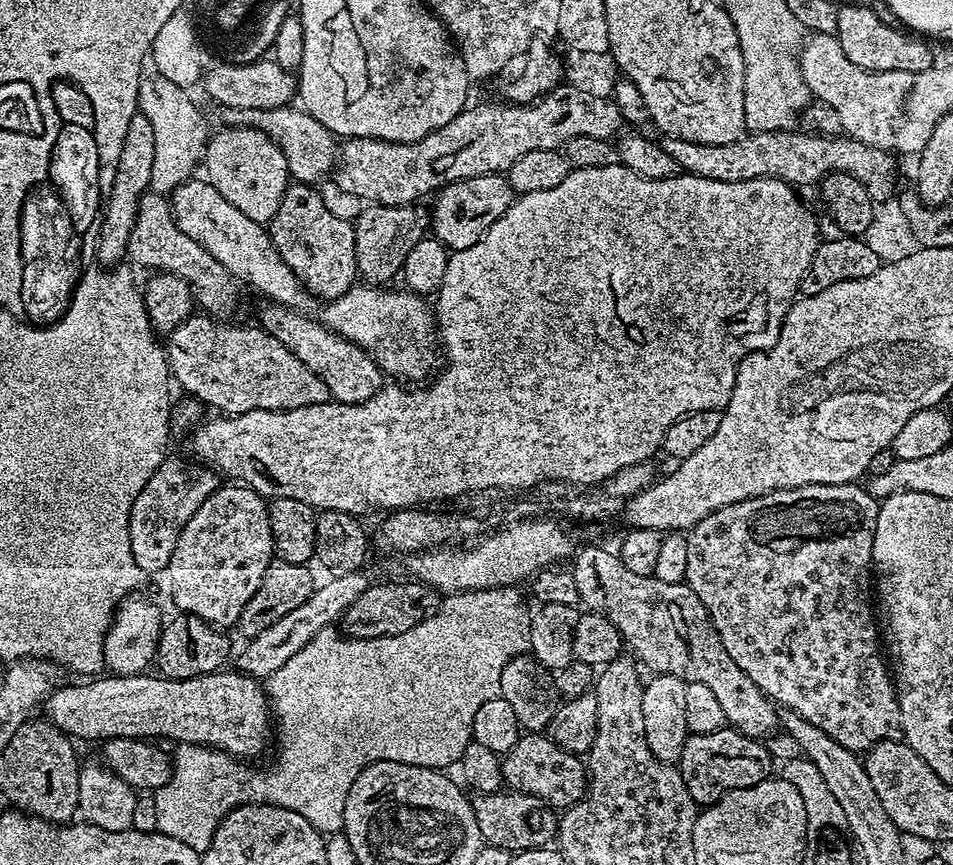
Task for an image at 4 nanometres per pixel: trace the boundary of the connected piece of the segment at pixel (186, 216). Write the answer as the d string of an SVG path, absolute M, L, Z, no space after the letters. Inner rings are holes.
M196 179L183 180L170 193L172 217L178 230L194 238L194 242L198 242L206 254L222 262L222 266L226 266L228 273L241 285L249 284L273 304L299 309L300 303L306 300L306 293L295 274L282 262L272 241L271 231L265 225L254 222L254 218L246 218L238 206L230 206L230 202L226 202L226 198L222 198L222 194L218 194L207 179Z

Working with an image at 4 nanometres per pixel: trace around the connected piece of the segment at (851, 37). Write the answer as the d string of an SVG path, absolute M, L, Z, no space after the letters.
M853 2L838 7L838 30L835 37L840 41L846 58L850 58L854 66L862 66L862 70L867 72L886 70L924 72L934 64L931 50L924 45L927 43L919 35L909 34L897 27L895 23L888 23L870 9Z

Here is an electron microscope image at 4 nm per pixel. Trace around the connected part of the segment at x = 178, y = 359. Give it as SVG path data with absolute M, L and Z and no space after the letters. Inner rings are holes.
M191 314L183 320L181 324L173 330L173 332L167 333L166 336L166 355L168 357L168 370L173 381L176 380L185 388L187 395L191 399L200 401L201 405L207 406L208 404L212 408L217 408L217 413L220 414L235 414L237 412L249 412L250 410L270 410L271 412L285 412L286 410L294 410L295 408L301 408L302 406L310 406L311 404L326 404L329 403L330 395L327 390L327 386L323 384L323 378L318 373L312 373L310 369L302 364L290 352L282 346L282 343L278 342L278 339L272 337L270 334L263 331L260 326L254 326L254 328L247 328L244 324L228 324L232 322L225 322L220 318L213 318L207 314Z

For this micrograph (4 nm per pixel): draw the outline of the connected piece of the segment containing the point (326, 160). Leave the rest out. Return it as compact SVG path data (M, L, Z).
M299 106L287 108L271 108L270 110L238 110L237 108L221 107L220 124L233 128L253 128L264 132L286 154L288 175L293 181L302 184L319 185L324 175L335 169L338 159L338 140L318 118L305 112Z

